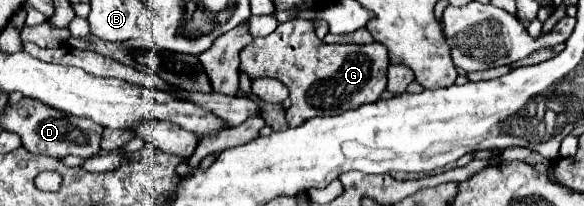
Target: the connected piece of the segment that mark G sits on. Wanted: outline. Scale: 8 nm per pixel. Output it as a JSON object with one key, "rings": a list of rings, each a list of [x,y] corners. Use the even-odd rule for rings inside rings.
{"rings":[[[293,19],[279,23],[279,27],[271,35],[257,37],[247,47],[243,47],[239,57],[239,71],[247,77],[271,77],[281,81],[289,89],[289,127],[297,127],[305,119],[317,115],[341,115],[343,111],[373,103],[381,97],[387,85],[389,57],[385,47],[381,47],[379,43],[325,45],[315,35],[313,19]]]}

